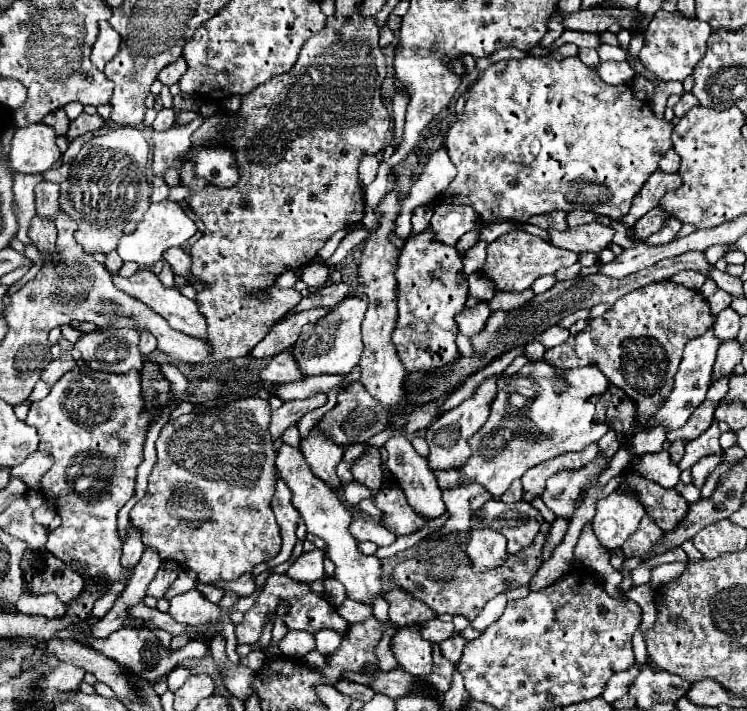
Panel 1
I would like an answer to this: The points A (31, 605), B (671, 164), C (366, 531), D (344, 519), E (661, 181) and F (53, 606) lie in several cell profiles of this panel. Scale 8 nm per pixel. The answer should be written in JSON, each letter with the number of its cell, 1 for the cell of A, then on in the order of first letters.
{"A":1,"B":2,"C":3,"D":4,"E":5,"F":1}

